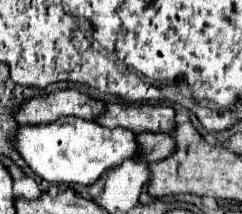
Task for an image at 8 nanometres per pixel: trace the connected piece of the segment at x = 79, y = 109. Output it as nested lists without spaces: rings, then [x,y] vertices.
[[[64,89],[52,91],[48,95],[32,97],[24,103],[24,107],[16,109],[16,123],[18,125],[40,125],[40,123],[54,123],[60,117],[72,115],[80,119],[94,121],[104,111],[104,103],[92,99],[90,95],[78,89]]]

